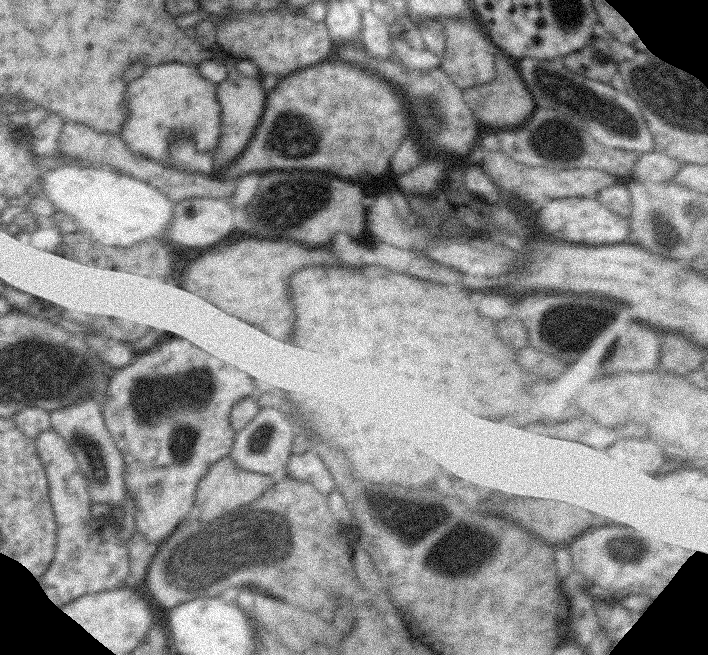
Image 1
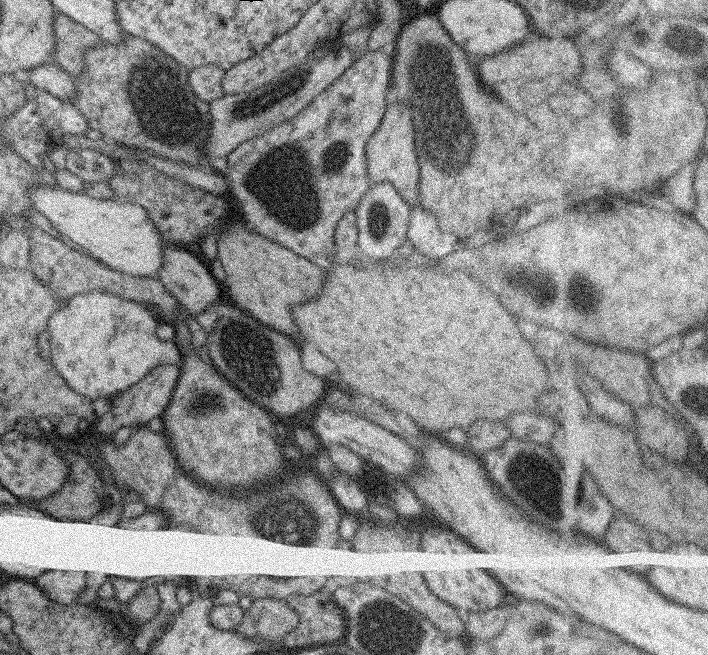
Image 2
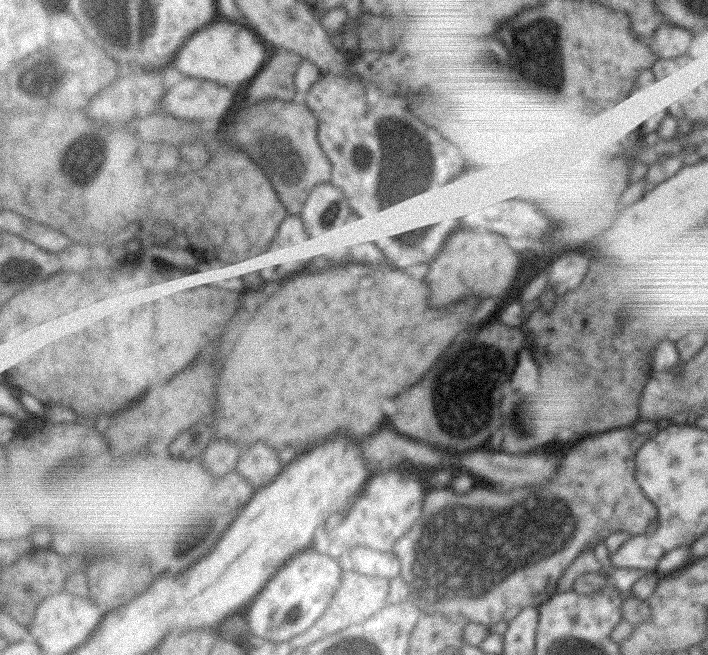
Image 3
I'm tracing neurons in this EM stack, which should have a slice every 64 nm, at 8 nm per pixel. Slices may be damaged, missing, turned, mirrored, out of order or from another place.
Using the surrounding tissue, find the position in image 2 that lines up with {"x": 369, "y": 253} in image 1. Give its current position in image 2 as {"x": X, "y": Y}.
{"x": 337, "y": 386}

